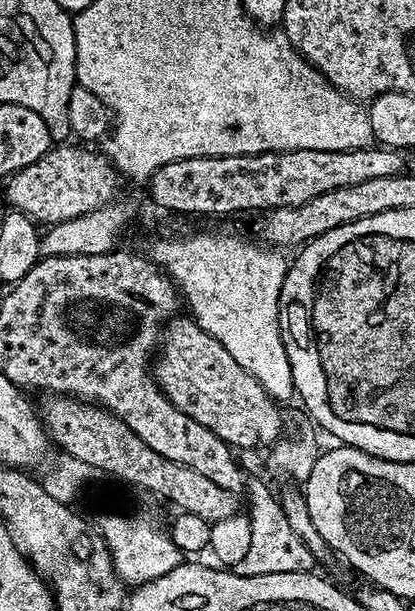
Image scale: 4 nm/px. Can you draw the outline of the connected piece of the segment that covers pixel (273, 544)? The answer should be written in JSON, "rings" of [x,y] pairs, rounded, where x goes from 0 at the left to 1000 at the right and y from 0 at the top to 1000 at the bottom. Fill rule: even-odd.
{"rings":[[[602,781],[595,789],[595,810],[600,809],[600,856],[605,858],[605,890],[586,917],[557,928],[564,939],[586,943],[663,943],[672,936],[720,936],[742,939],[757,931],[759,915],[754,905],[711,877],[692,845],[682,845],[670,810],[648,804],[648,795],[624,784]]]}

